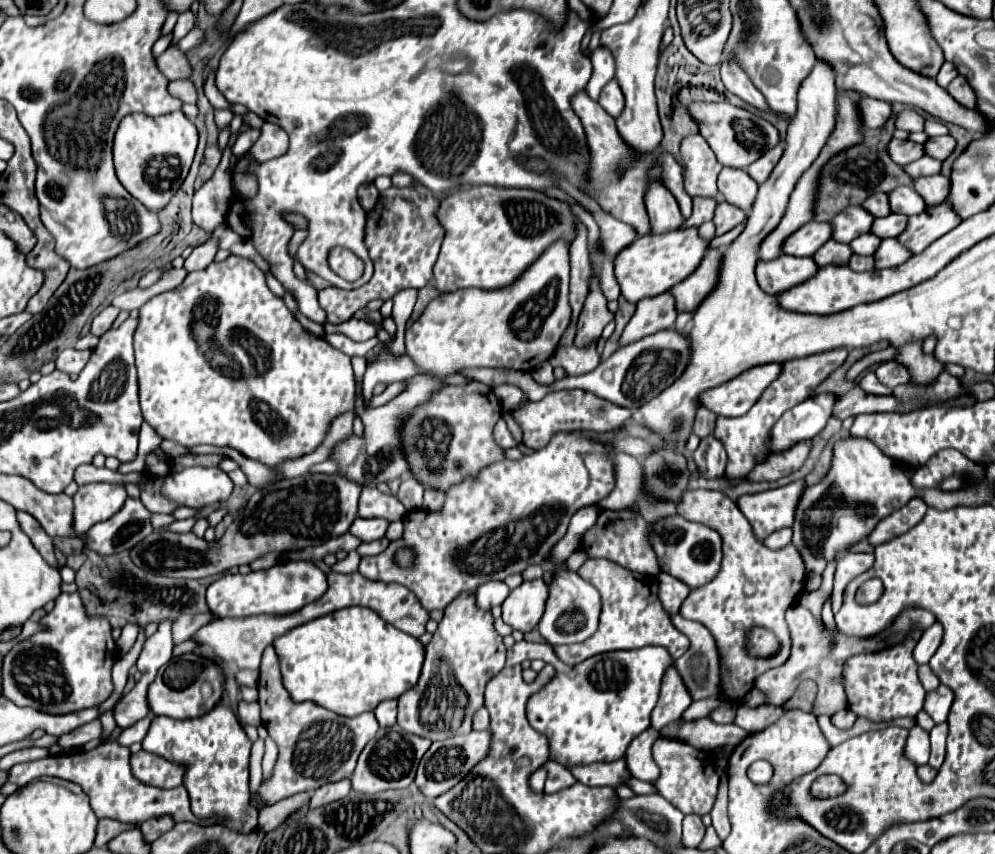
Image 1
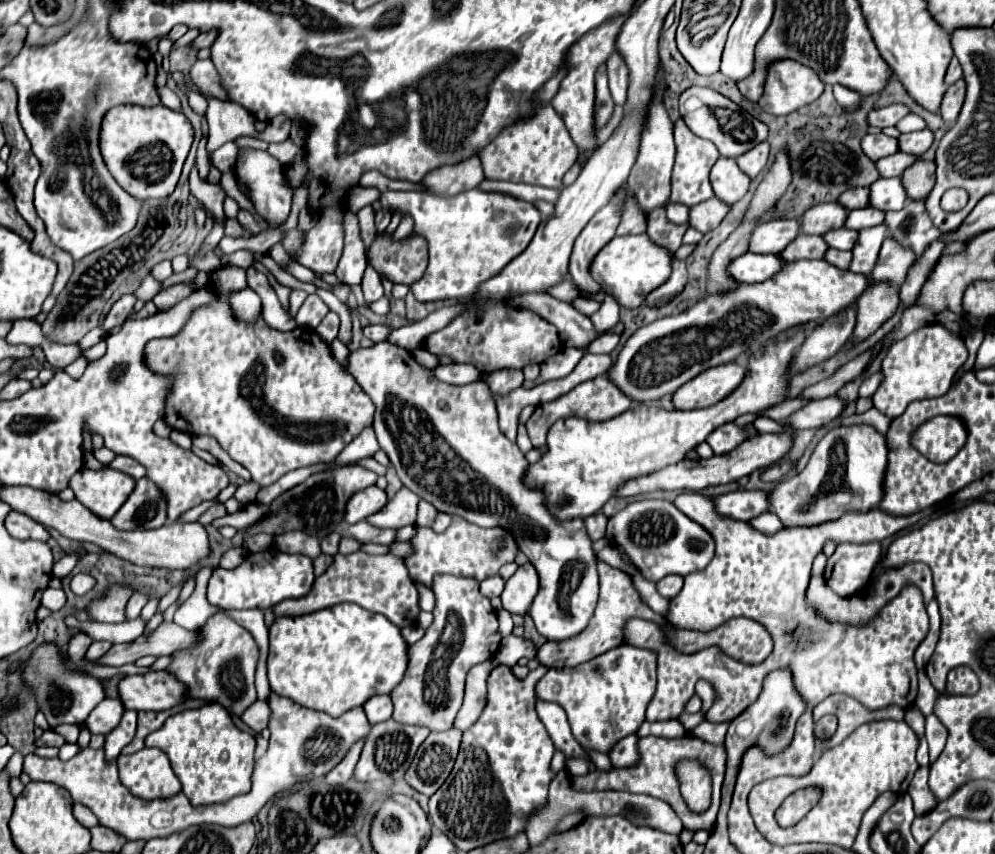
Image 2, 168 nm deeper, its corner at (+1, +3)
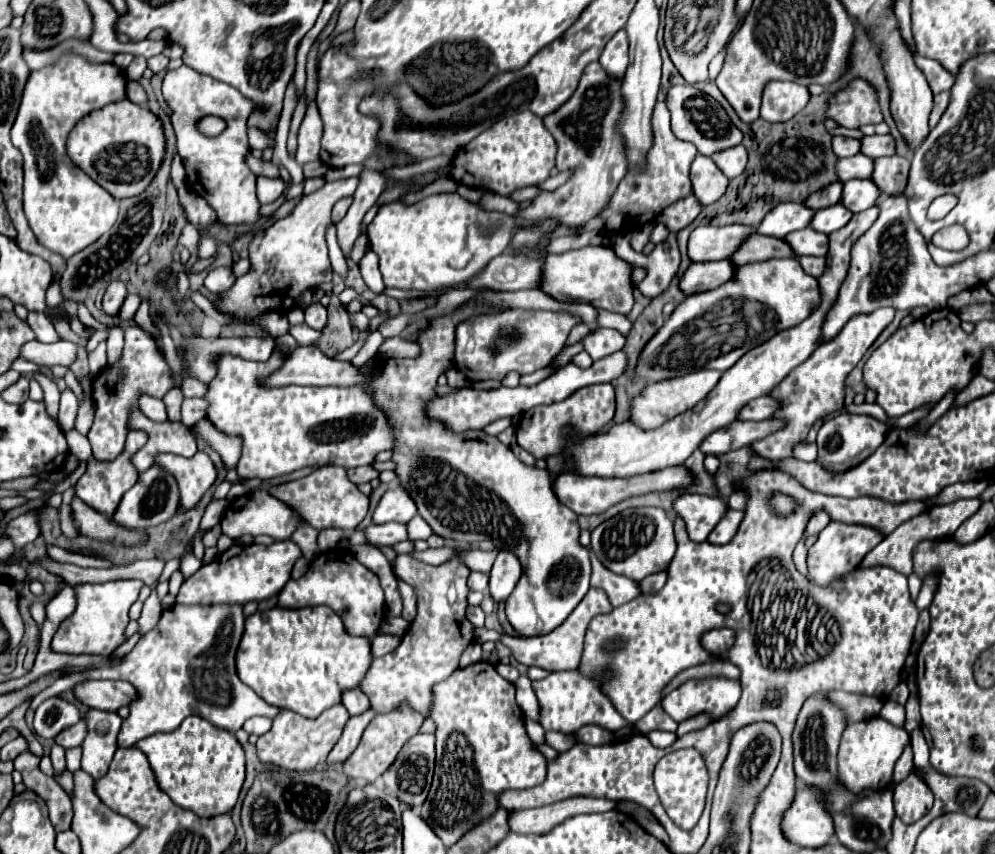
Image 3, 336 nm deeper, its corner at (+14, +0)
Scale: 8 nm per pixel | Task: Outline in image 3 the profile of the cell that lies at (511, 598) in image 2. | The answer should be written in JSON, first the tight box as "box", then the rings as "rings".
{"box":[490,552,522,604],"rings":[[[500,552],[492,566],[492,574],[490,574],[492,600],[496,604],[506,602],[508,596],[514,592],[520,576],[522,576],[522,566],[516,560],[516,556],[512,556],[510,552]]]}

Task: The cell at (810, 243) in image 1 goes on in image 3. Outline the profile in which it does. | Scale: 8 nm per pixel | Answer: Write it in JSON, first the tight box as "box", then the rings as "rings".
{"box":[688,224,756,262],"rings":[[[730,224],[722,228],[700,226],[688,240],[688,256],[692,262],[706,262],[706,260],[726,260],[740,248],[742,242],[754,234],[756,228]]]}

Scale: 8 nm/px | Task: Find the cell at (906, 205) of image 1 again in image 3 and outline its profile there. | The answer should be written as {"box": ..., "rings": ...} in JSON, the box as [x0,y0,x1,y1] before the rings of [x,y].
{"box":[842,180,880,214],"rings":[[[848,180],[844,182],[844,200],[842,204],[854,214],[876,206],[880,190],[872,180]]]}

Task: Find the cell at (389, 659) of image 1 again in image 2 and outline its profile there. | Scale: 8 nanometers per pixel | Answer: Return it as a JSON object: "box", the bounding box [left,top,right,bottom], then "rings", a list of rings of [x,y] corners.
{"box":[267,603,407,717],"rings":[[[339,603],[299,617],[275,617],[269,627],[267,677],[271,691],[339,717],[369,697],[391,693],[407,669],[407,643],[387,617],[353,603]]]}

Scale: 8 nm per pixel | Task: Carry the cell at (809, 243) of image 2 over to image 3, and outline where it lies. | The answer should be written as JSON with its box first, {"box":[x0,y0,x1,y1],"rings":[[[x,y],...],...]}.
{"box":[732,234,796,266],"rings":[[[752,234],[740,246],[740,252],[736,252],[736,256],[732,256],[736,266],[764,262],[764,260],[772,260],[772,258],[796,258],[796,254],[786,240],[764,236],[764,234]]]}

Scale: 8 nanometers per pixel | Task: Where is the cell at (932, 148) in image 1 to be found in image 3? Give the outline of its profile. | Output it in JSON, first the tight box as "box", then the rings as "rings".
{"box":[862,136,896,158],"rings":[[[864,136],[862,138],[862,154],[880,158],[880,156],[894,156],[896,154],[896,140],[886,136]]]}

